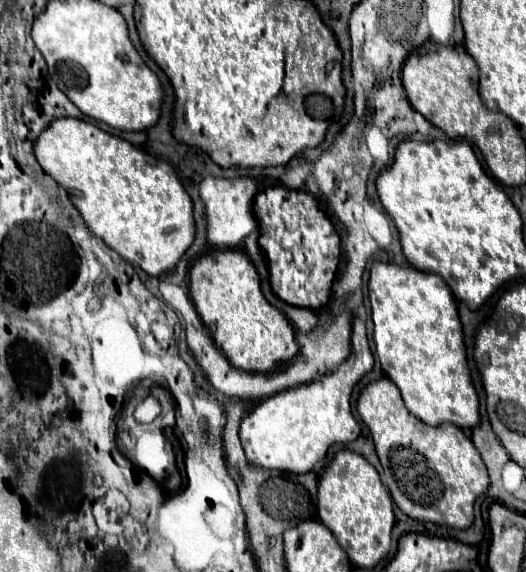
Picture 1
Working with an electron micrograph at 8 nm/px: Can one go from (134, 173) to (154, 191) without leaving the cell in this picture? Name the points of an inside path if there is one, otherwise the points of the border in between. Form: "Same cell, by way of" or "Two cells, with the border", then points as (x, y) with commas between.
Same cell, by way of (147, 182)

